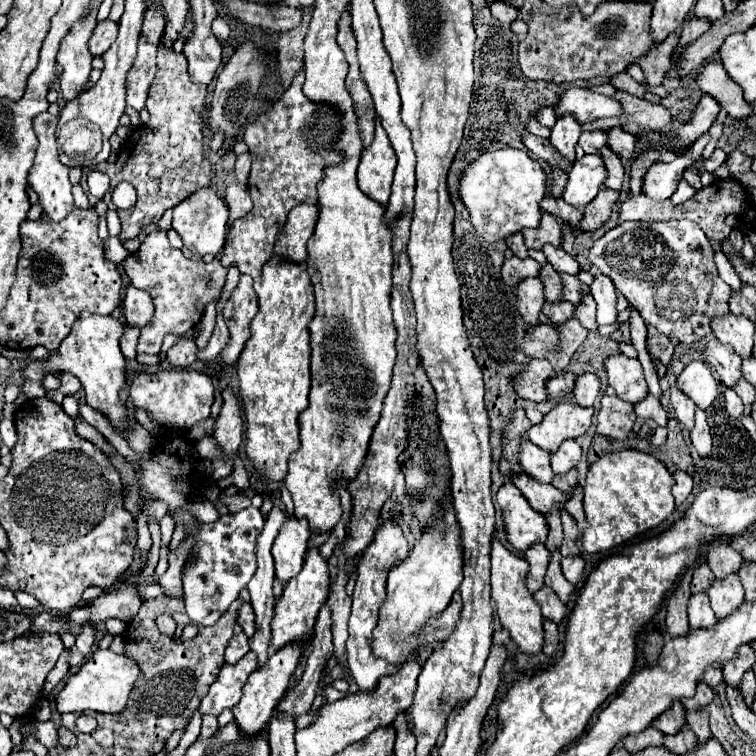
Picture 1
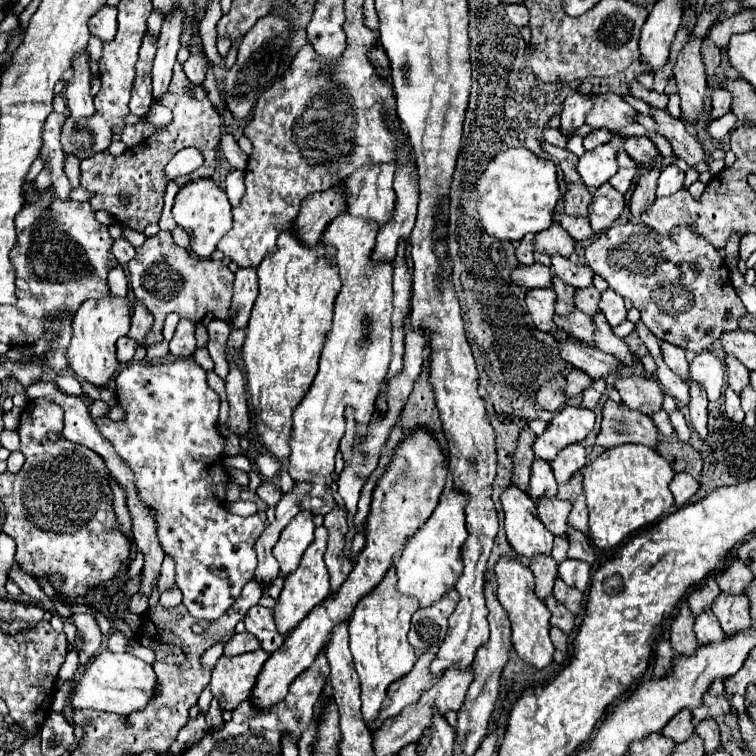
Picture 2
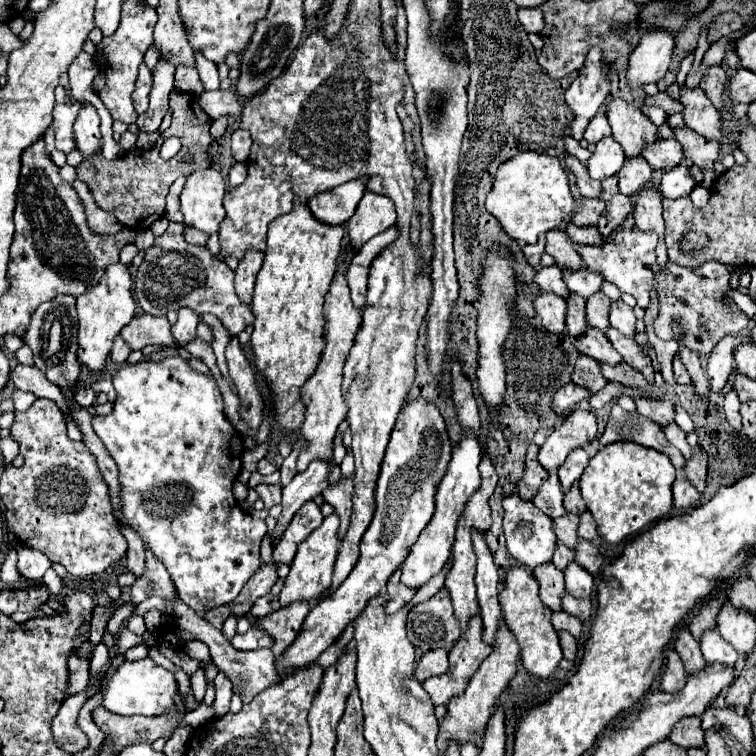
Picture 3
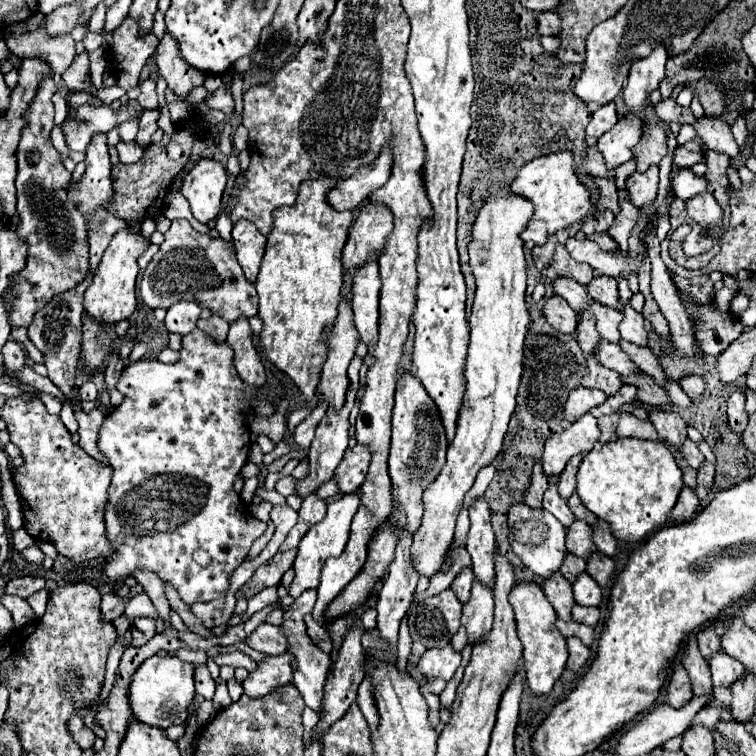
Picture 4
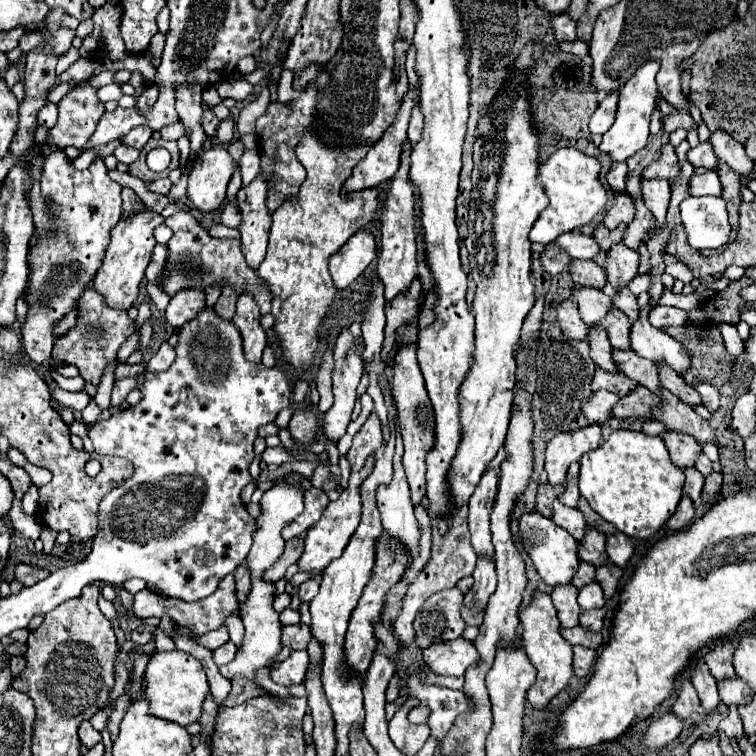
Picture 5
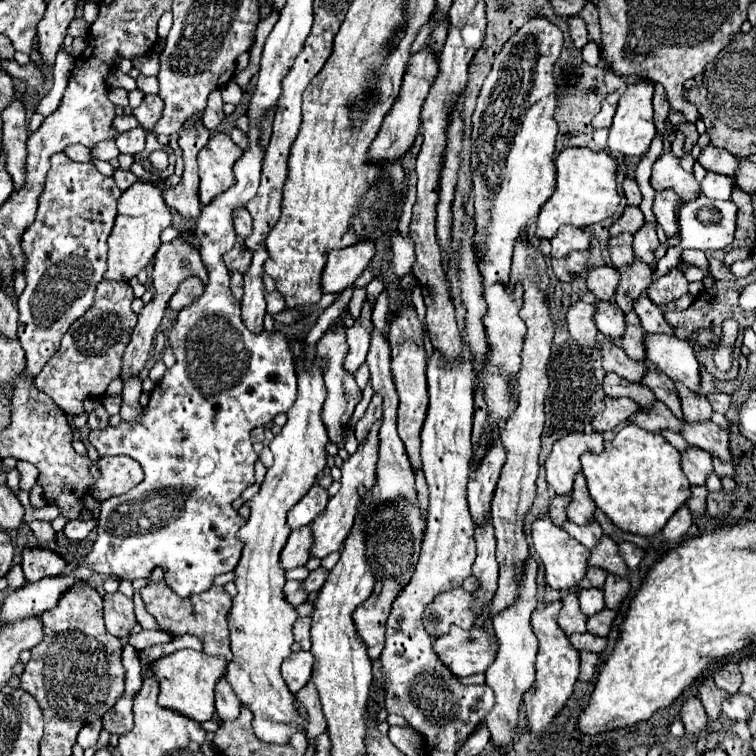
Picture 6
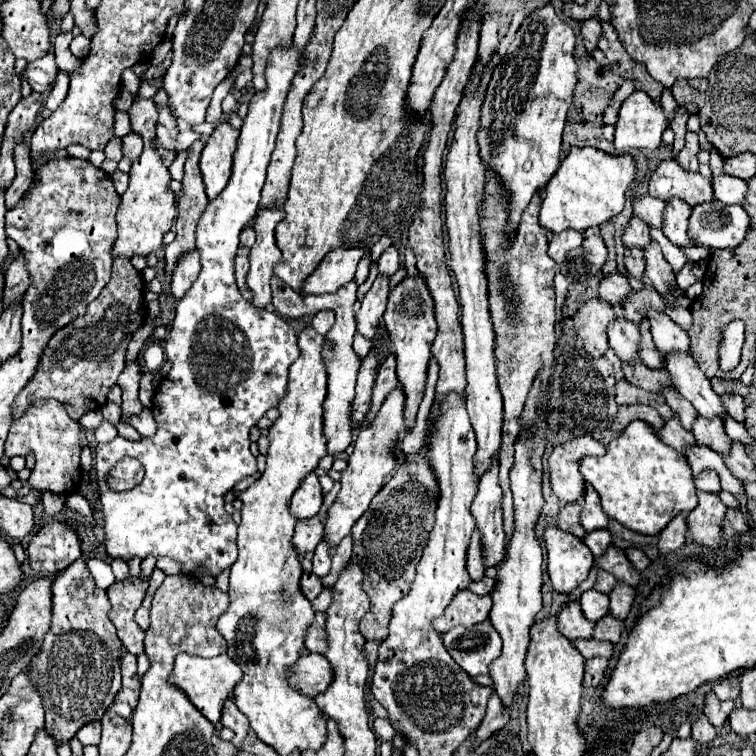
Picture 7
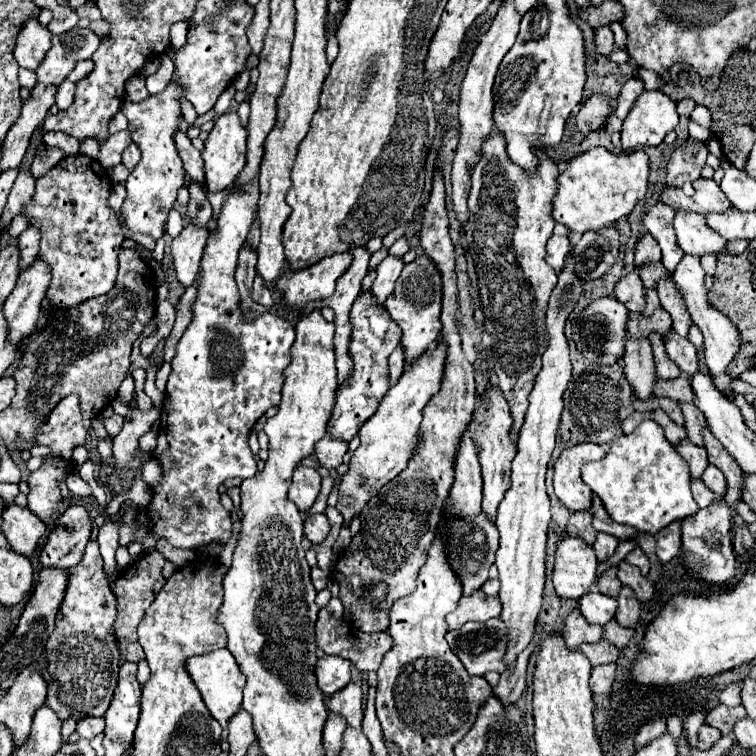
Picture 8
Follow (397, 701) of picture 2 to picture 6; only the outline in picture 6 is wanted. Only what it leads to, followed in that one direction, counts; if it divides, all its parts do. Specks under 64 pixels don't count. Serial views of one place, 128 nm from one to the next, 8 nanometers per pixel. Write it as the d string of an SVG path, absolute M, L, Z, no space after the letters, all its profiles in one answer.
M452 626L450 634L434 640L434 652L454 676L470 676L486 672L496 658L496 638L490 638L484 628L462 630Z

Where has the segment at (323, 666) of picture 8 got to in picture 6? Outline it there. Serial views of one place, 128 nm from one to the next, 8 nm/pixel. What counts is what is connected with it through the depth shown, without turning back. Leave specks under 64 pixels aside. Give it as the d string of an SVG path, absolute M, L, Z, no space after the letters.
M304 650L294 652L288 656L288 660L284 660L282 678L288 684L292 694L296 694L308 682L312 666L314 666L314 656L310 652L304 652Z

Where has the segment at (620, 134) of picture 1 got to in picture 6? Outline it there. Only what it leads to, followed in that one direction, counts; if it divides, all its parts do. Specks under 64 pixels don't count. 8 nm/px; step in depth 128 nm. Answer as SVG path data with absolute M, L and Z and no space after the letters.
M708 144L700 156L698 156L698 162L710 170L710 172L716 172L716 174L724 174L724 176L734 176L736 174L736 168L738 168L738 158L730 152L724 152L722 148L716 148L712 144Z

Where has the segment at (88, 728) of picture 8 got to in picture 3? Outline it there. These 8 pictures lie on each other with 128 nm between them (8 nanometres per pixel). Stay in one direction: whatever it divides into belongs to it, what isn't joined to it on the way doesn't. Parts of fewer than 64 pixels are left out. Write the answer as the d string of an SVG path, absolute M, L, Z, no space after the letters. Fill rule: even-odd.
M98 644L94 648L94 654L92 654L92 666L90 666L90 674L92 676L98 676L100 672L104 672L104 668L108 666L110 662L110 654L108 654L108 648L104 644ZM80 692L64 700L60 712L52 720L52 738L56 740L56 744L60 744L60 748L64 748L64 752L76 754L88 746L86 734L76 724L78 712L84 702L86 702L86 692Z

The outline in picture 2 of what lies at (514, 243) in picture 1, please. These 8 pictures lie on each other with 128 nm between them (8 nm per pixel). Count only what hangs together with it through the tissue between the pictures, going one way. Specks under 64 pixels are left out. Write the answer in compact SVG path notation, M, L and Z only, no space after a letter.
M524 236L524 240L518 242L516 246L516 258L520 260L520 264L534 264L534 248L532 248L532 240L534 236Z

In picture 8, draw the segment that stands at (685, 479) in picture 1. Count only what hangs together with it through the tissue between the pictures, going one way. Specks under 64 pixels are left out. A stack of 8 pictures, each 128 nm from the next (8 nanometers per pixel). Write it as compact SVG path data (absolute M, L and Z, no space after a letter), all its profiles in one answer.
M672 522L668 524L668 528L662 528L658 534L656 534L656 554L662 562L668 562L672 560L678 550L680 550L680 522Z

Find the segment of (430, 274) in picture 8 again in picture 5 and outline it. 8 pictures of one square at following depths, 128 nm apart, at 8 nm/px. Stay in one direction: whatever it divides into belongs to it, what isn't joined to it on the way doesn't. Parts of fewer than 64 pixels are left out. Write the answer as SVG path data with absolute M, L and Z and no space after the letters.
M402 346L402 350L396 354L394 360L394 378L392 378L392 396L396 402L398 410L398 426L400 426L400 436L404 444L404 456L402 464L406 470L406 478L410 484L410 496L412 504L418 506L424 498L424 488L426 488L426 456L432 452L434 444L434 416L432 416L432 402L428 400L428 394L424 392L424 378L418 368L416 360L416 348L412 346Z

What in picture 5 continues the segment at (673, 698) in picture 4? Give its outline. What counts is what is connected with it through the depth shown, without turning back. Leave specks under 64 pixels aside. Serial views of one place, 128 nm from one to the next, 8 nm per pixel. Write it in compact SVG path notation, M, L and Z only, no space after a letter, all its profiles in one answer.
M684 680L684 682L682 682L682 688L680 688L680 692L678 692L678 698L676 698L674 706L672 706L672 712L674 712L678 718L686 720L686 718L690 718L698 708L700 708L700 700L698 700L696 690L694 690L694 686L692 686L690 680Z

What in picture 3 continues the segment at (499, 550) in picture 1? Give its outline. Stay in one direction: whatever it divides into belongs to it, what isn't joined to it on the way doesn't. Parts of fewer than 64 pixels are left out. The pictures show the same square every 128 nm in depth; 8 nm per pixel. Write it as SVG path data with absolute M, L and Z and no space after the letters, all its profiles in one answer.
M510 566L506 570L504 590L498 594L498 600L502 606L506 626L518 640L520 660L522 660L524 668L540 678L548 678L556 670L558 662L562 660L562 650L558 644L558 634L550 622L552 610L548 606L544 606L542 600L538 598L538 584L536 584L534 574L524 566Z

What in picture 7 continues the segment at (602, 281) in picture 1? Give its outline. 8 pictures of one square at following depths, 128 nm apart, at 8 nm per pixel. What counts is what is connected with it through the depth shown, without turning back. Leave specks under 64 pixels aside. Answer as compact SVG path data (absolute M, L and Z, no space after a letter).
M688 352L664 354L664 368L670 374L672 386L696 408L696 412L708 420L714 416L726 416L720 396L710 388L710 380L698 368L696 360Z

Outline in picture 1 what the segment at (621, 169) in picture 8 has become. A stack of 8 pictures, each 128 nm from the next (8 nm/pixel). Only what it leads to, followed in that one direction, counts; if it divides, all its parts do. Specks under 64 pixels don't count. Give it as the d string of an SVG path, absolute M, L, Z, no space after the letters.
M502 148L476 158L460 176L458 196L470 212L470 224L486 240L506 240L522 228L540 224L540 200L546 196L546 174L526 150Z

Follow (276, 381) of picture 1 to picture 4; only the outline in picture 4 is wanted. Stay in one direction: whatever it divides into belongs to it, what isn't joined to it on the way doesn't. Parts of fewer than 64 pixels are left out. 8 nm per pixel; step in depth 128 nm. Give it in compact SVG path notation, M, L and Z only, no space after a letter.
M330 178L324 180L310 180L300 184L298 198L294 206L284 206L274 212L274 226L268 236L266 254L258 272L256 290L260 296L258 306L258 318L262 320L262 332L260 332L260 346L266 354L266 358L284 374L288 374L298 390L304 396L304 404L312 404L314 392L320 378L320 366L326 356L326 346L320 342L322 332L328 324L334 322L338 314L338 302L340 302L340 288L342 288L342 248L344 240L348 236L348 230L354 222L352 212L336 212L326 202L326 192L336 182Z

